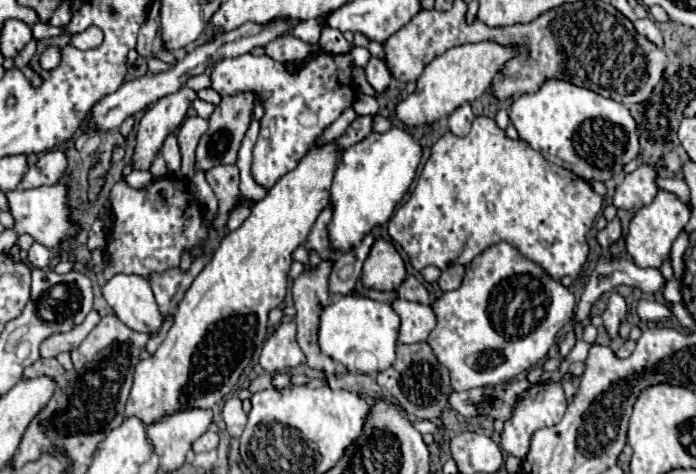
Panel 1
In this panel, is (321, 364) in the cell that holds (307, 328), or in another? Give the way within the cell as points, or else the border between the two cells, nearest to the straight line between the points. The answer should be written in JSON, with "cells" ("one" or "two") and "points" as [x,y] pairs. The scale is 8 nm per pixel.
{"cells":"one","points":[[306,348]]}

